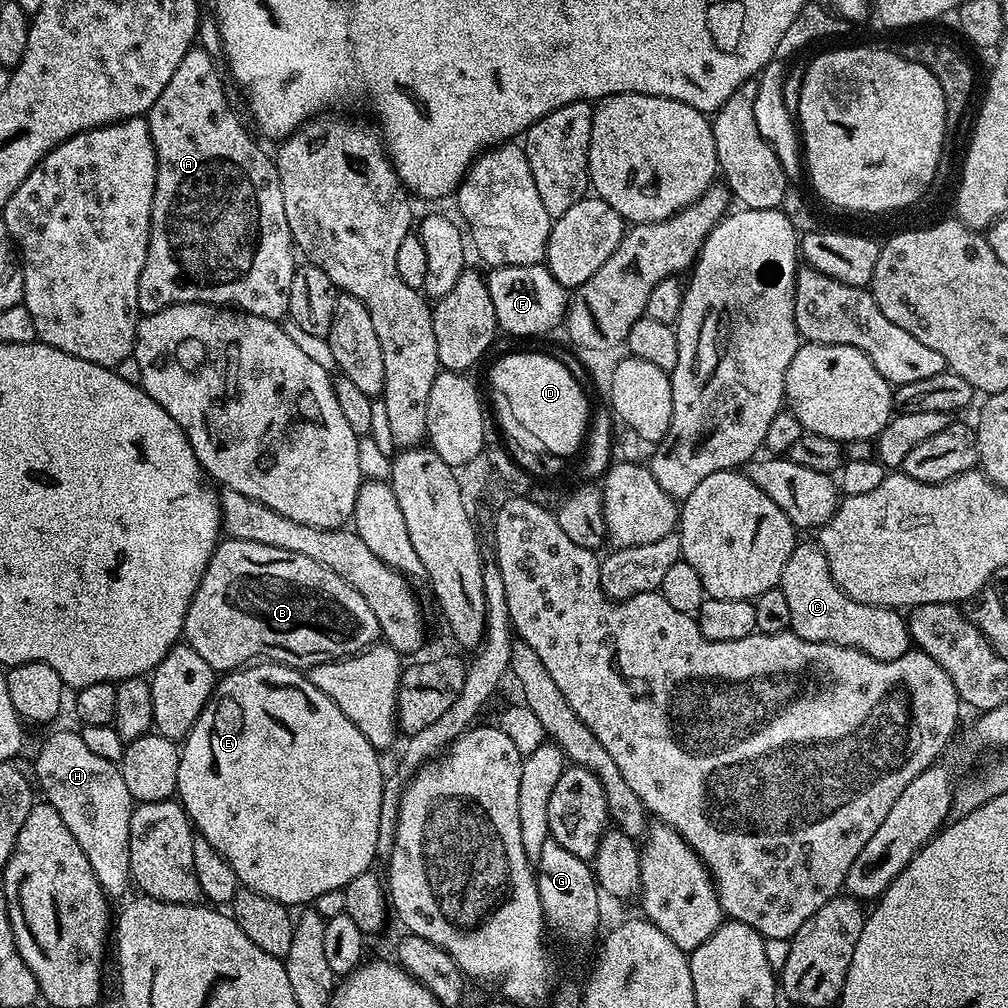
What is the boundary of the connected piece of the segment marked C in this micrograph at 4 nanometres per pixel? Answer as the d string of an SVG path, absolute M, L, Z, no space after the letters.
M797 543L782 570L778 587L782 594L786 594L786 602L790 606L790 630L798 634L798 638L806 638L806 642L850 646L879 660L902 658L902 654L910 651L907 619L895 608L854 602L854 598L850 598L834 582L826 554L819 543Z

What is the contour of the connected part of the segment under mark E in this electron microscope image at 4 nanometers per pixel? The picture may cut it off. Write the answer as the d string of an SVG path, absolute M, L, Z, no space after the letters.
M256 662L251 666L245 666L235 669L227 674L219 677L218 683L212 690L212 699L209 700L206 707L202 710L202 714L198 714L198 718L194 722L194 726L188 732L188 737L182 741L180 748L180 761L178 762L178 786L176 787L176 796L178 803L184 807L184 812L192 822L192 827L199 835L206 838L206 842L210 842L210 846L214 846L214 850L218 850L218 854L222 854L222 858L226 858L226 862L230 862L230 870L234 870L237 881L247 891L257 892L266 898L274 898L279 904L289 906L311 905L318 898L318 894L326 894L326 890L338 890L344 888L354 878L358 878L358 874L369 871L373 867L372 860L377 859L375 846L378 843L378 818L381 813L382 790L385 782L386 772L380 769L380 760L378 757L378 749L370 746L370 742L366 738L366 734L362 734L362 730L358 730L358 726L354 726L354 722L350 722L350 718L346 718L346 714L342 714L342 710L338 710L338 706L334 706L334 702L330 702L330 698L326 698L326 694L322 694L322 690L318 690L318 686L314 686L314 682L308 680L307 675L299 668L291 668L285 664L274 664L271 662Z

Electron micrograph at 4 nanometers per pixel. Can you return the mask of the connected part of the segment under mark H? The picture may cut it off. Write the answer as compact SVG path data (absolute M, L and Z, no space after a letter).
M79 731L56 732L41 746L40 753L36 756L36 780L35 783L38 785L38 788L38 783L40 783L40 788L44 791L43 799L50 806L54 806L54 810L58 810L62 822L66 822L67 828L70 829L70 834L74 834L78 846L82 846L82 854L86 854L86 862L90 862L90 870L94 870L94 878L98 878L98 882L102 886L104 893L110 898L116 898L116 896L122 895L127 888L130 888L130 877L132 874L128 863L130 862L130 818L132 817L134 801L130 790L126 790L126 782L122 782L122 774L120 773L119 767L110 762L106 762L106 758L98 758L98 754L93 754L93 752L86 747L86 742L82 742Z

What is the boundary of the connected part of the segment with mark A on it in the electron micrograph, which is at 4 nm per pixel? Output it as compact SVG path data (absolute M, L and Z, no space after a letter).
M192 47L178 62L166 90L158 94L158 102L146 114L156 151L156 185L150 246L142 278L138 278L138 306L149 316L175 304L218 304L280 322L288 316L290 282L298 256L286 222L286 206L282 206L276 161L256 145L257 137L244 129L236 117L237 109L227 101L225 81L220 81L211 54L200 47Z

